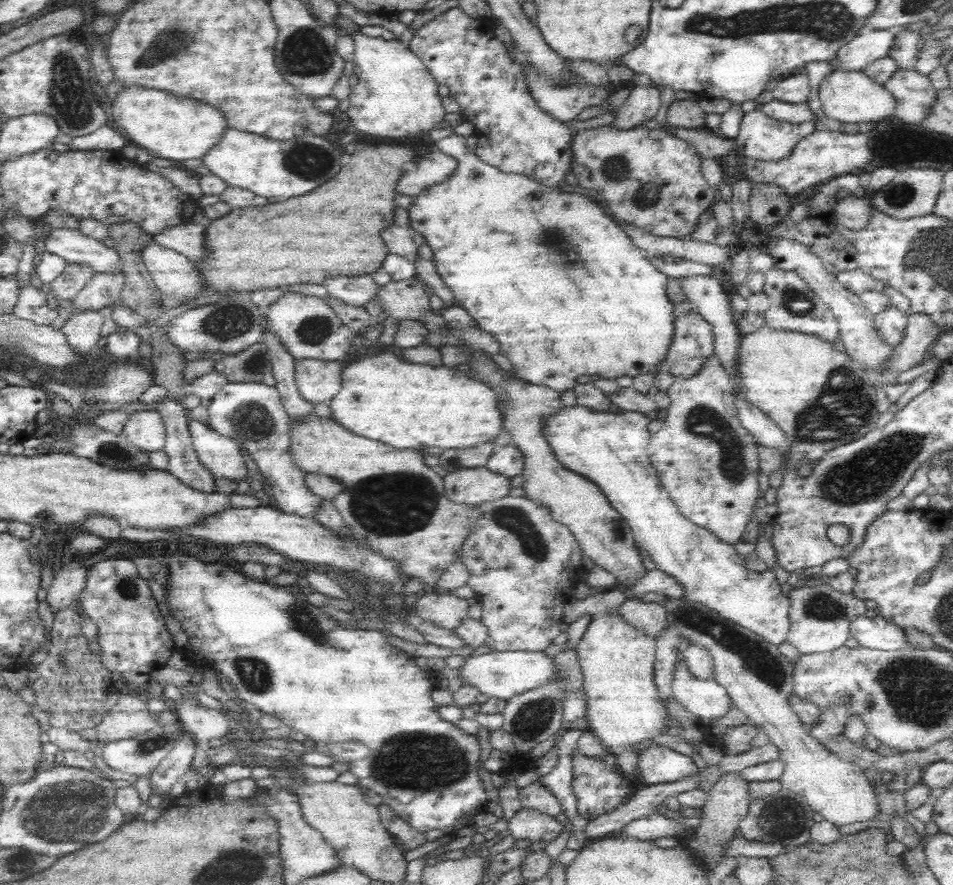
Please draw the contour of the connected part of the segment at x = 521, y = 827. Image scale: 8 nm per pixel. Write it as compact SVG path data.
M523 808L508 821L508 830L515 840L550 843L565 829L565 823L556 817Z

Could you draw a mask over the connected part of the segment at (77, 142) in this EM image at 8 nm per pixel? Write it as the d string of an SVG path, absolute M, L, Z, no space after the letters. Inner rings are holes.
M114 123L103 124L96 132L72 137L69 146L72 151L120 150L124 138L116 131Z

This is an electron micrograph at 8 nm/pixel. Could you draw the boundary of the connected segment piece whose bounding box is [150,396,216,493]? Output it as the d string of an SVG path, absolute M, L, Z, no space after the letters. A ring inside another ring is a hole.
M172 396L160 398L158 402L150 403L152 409L159 412L163 417L165 426L165 446L163 450L168 455L167 470L170 471L180 482L201 490L202 492L214 492L214 478L208 468L200 462L195 450L193 449L193 440L189 433L189 420L186 419L186 410Z

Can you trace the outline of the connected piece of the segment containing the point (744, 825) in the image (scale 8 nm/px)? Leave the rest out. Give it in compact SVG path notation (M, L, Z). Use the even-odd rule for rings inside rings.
M782 790L781 793L750 801L746 816L739 822L738 836L756 842L778 842L783 846L783 853L788 854L811 842L810 827L814 822L812 815L813 810L804 797Z

